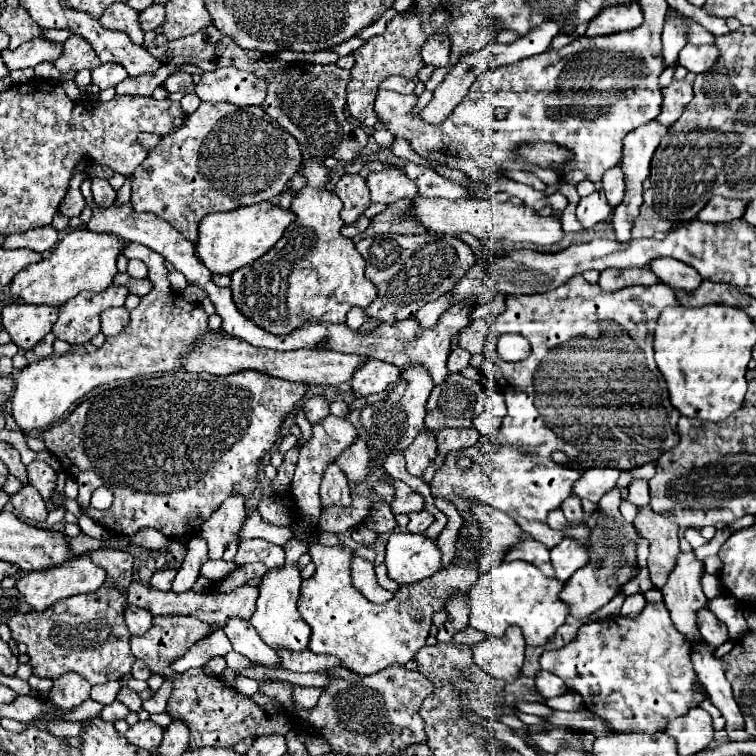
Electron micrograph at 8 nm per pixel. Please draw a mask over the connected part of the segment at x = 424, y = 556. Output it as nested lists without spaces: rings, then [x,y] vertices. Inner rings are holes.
[[[394,532],[386,544],[388,576],[398,584],[418,582],[442,568],[442,552],[434,540],[424,534]]]

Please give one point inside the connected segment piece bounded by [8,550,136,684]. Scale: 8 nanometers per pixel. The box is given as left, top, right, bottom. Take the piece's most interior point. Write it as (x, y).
(61, 640)

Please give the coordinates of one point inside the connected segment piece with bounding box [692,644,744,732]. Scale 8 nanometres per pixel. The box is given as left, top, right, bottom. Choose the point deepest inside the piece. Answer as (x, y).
(710, 672)

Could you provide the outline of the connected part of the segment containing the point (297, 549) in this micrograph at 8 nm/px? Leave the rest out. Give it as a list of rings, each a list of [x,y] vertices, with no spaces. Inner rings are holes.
[[[288,540],[284,546],[286,562],[280,568],[270,568],[258,584],[260,596],[256,602],[256,612],[252,614],[250,622],[260,634],[260,638],[272,646],[272,648],[288,648],[288,650],[304,650],[310,642],[310,626],[306,620],[300,616],[296,602],[300,596],[300,582],[302,582],[302,572],[298,568],[300,556],[306,552],[306,546],[296,540]]]

